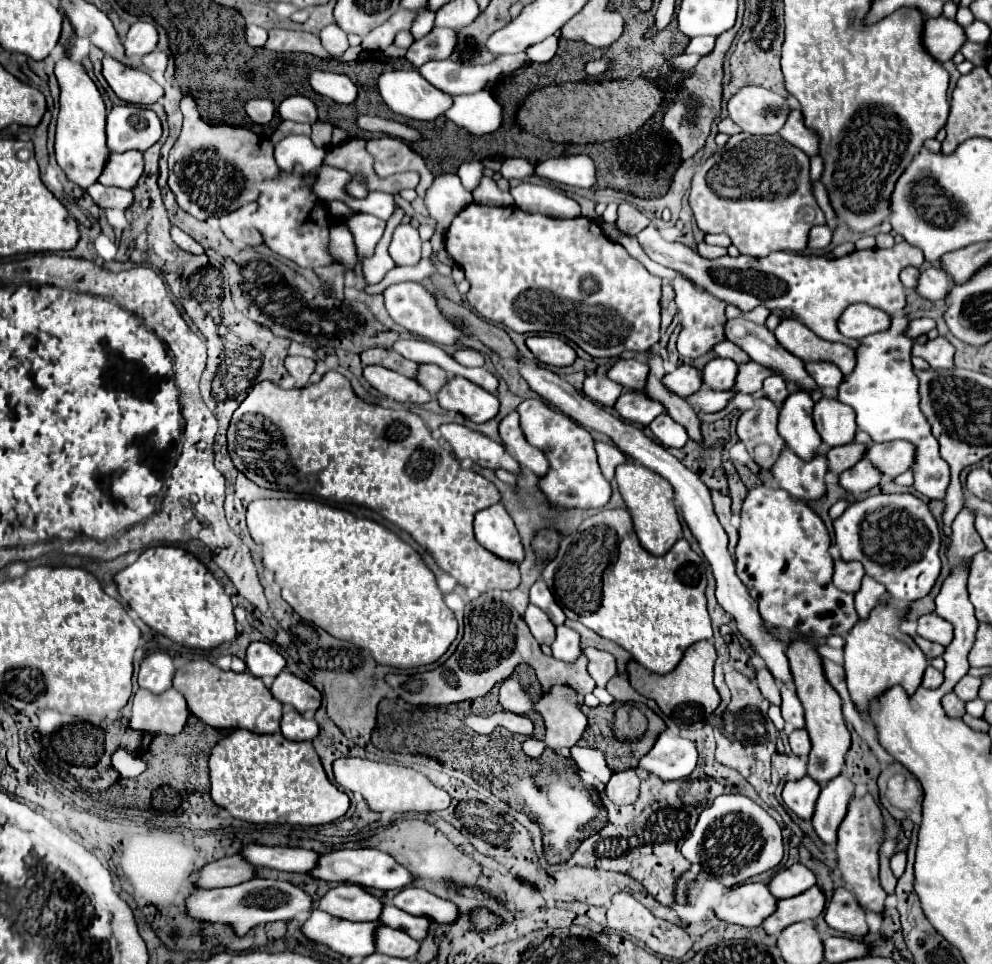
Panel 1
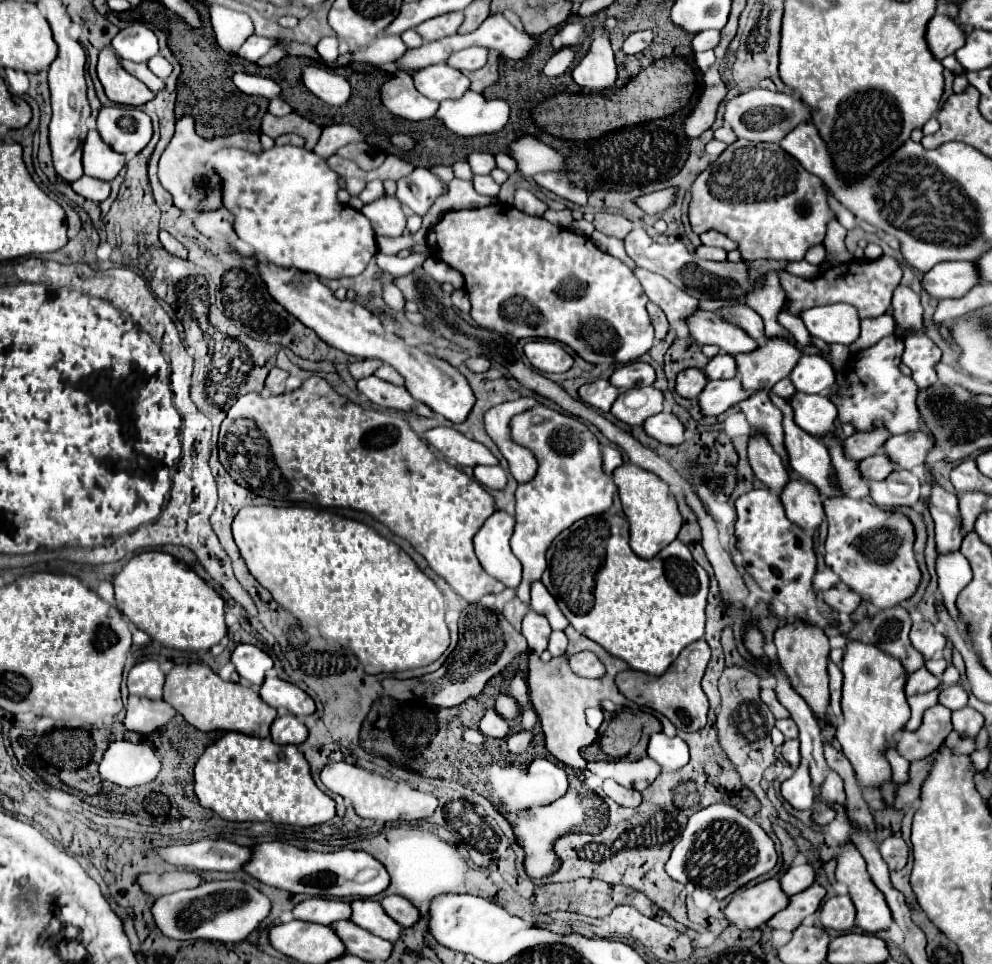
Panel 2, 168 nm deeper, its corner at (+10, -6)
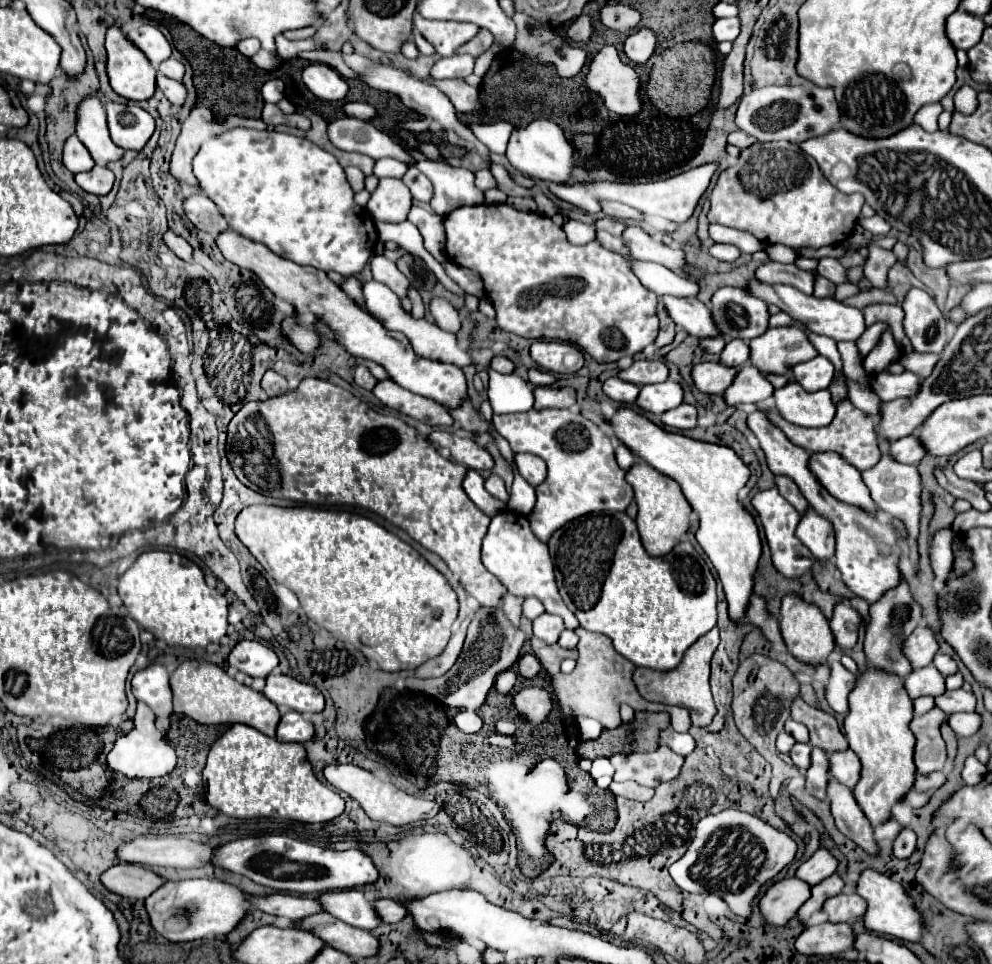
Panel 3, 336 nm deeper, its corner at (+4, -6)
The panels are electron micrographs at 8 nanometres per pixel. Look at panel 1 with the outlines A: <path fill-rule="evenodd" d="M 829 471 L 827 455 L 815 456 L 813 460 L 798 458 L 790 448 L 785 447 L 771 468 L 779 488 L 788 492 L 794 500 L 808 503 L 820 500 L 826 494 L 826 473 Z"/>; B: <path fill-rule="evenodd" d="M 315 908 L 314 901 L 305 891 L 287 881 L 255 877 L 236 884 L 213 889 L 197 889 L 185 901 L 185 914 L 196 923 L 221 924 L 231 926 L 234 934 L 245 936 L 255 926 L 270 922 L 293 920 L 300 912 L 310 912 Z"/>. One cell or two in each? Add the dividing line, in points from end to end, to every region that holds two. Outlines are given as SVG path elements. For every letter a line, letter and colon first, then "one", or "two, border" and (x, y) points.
A: one
B: one

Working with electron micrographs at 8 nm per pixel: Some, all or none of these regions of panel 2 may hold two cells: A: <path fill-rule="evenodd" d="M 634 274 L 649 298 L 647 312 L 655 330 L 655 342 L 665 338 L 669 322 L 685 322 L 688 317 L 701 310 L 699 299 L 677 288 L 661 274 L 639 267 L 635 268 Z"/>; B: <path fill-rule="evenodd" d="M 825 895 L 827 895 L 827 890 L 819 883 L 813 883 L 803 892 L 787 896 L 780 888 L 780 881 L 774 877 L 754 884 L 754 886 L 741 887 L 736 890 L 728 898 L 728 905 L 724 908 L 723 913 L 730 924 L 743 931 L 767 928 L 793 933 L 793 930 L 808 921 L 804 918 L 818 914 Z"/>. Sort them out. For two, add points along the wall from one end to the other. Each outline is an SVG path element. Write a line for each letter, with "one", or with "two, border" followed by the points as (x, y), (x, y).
A: two, border (649, 301), (653, 301), (663, 311), (664, 316), (669, 321)
B: two, border (789, 896), (787, 904), (764, 925), (765, 927)

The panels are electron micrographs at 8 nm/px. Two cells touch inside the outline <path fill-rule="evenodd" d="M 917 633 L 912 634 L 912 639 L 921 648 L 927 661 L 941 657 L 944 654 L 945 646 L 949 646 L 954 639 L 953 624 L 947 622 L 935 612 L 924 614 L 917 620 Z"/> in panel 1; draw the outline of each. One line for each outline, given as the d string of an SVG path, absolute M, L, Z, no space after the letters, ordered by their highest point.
M935 612L924 614L917 622L917 633L925 640L940 644L942 647L952 643L952 639L954 639L953 624L938 617Z
M918 633L912 634L912 639L921 648L921 652L926 656L927 661L931 662L933 658L941 657L944 654L945 647L940 644L925 640Z

